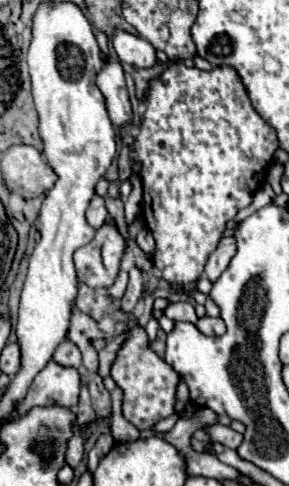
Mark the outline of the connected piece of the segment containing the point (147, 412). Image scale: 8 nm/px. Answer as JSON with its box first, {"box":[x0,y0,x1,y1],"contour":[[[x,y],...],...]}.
{"box":[110,325,178,429],"contour":[[[138,325],[130,329],[130,339],[118,351],[118,357],[112,365],[110,375],[124,389],[122,415],[134,427],[152,429],[160,419],[174,413],[172,405],[174,405],[174,395],[176,395],[176,385],[178,385],[178,373],[150,349],[146,331],[140,329]]]}

